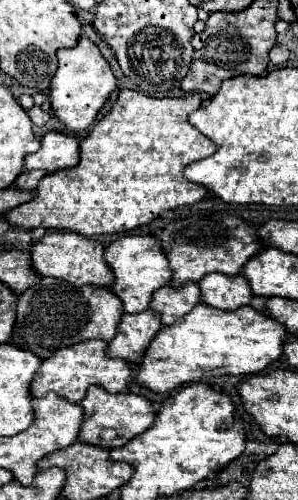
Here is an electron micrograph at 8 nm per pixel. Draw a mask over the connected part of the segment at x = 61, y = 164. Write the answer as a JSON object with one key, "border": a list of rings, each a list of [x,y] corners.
{"border":[[[47,132],[41,138],[41,148],[25,158],[25,170],[57,172],[79,162],[79,138],[63,132]]]}

